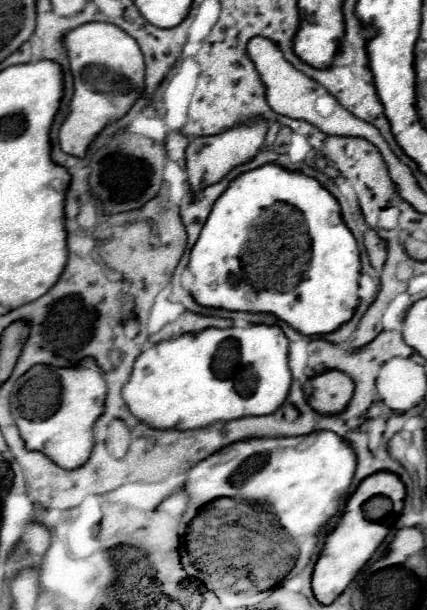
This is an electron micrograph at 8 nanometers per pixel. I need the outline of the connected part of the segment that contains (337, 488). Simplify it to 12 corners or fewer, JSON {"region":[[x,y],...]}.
{"region":[[332,431],[232,443],[188,471],[194,509],[268,505],[308,563],[352,483]]}

